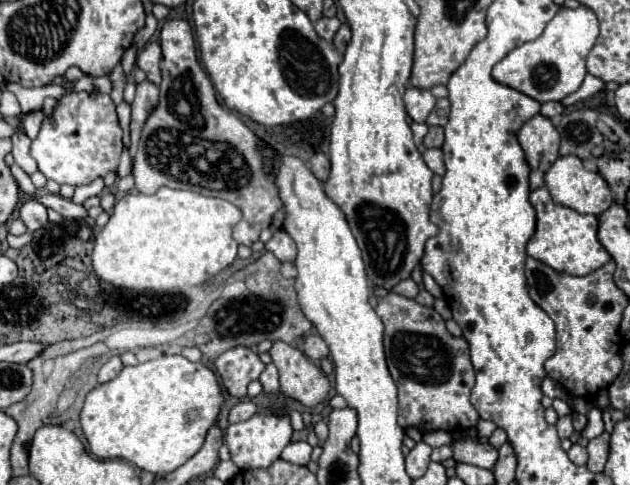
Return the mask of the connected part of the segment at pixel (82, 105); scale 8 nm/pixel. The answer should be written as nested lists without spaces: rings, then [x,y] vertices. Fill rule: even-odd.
[[[71,91],[71,93],[65,93],[63,97],[59,97],[51,117],[43,119],[39,135],[31,143],[31,157],[37,161],[39,171],[47,179],[57,181],[59,185],[67,183],[67,185],[75,185],[75,187],[77,185],[89,185],[91,181],[105,177],[111,171],[117,171],[119,157],[121,157],[121,151],[123,151],[123,139],[121,139],[123,129],[119,125],[119,117],[117,117],[115,109],[117,109],[115,103],[105,93],[91,95],[89,91],[79,91],[79,93]]]

